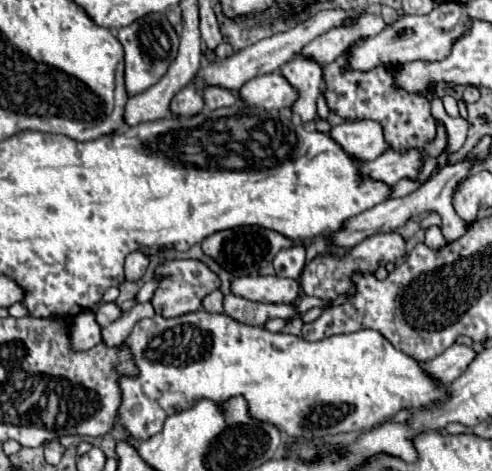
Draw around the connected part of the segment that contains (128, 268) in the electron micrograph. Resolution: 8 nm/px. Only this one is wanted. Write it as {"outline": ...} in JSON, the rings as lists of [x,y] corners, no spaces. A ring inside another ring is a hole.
{"outline":[[[138,251],[130,253],[124,265],[126,281],[138,281],[146,273],[146,267],[148,267],[148,257],[144,253],[138,253]]]}

